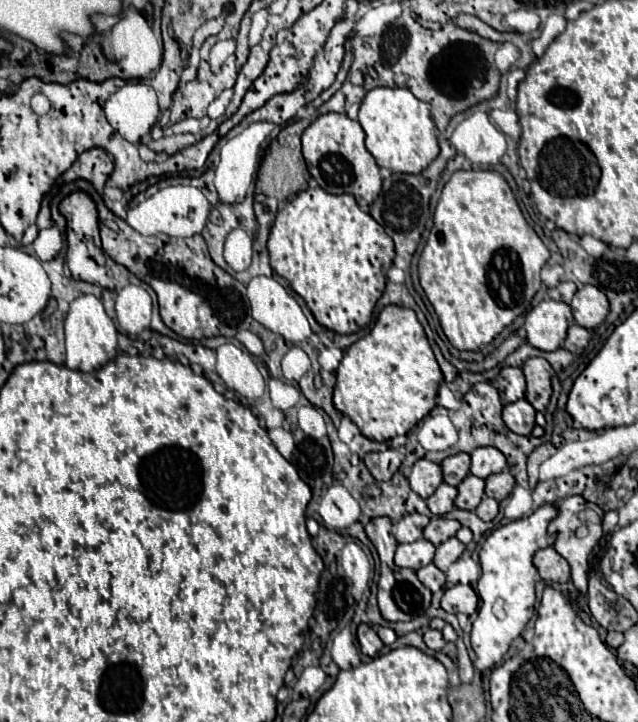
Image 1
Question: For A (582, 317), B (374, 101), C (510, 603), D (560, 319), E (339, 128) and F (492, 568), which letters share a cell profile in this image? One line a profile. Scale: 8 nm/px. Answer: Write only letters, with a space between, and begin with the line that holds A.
A
B
C F
D
E

